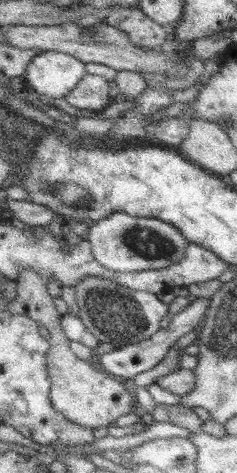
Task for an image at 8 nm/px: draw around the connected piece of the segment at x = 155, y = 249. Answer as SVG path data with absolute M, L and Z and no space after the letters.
M115 213L99 221L90 228L86 237L99 264L123 273L167 269L185 259L187 247L191 244L181 230L177 230L177 226L171 226L165 220L135 217L127 213Z

